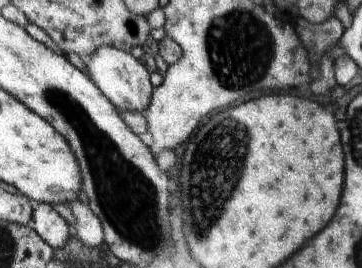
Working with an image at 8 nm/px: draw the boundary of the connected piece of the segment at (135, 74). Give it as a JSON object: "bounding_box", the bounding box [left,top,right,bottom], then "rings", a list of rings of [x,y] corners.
{"bounding_box":[86,46,154,113],"rings":[[[102,46],[95,50],[91,60],[86,64],[87,76],[93,84],[110,100],[117,111],[144,113],[149,108],[154,87],[149,81],[149,72],[130,52],[123,52],[115,46]]]}

